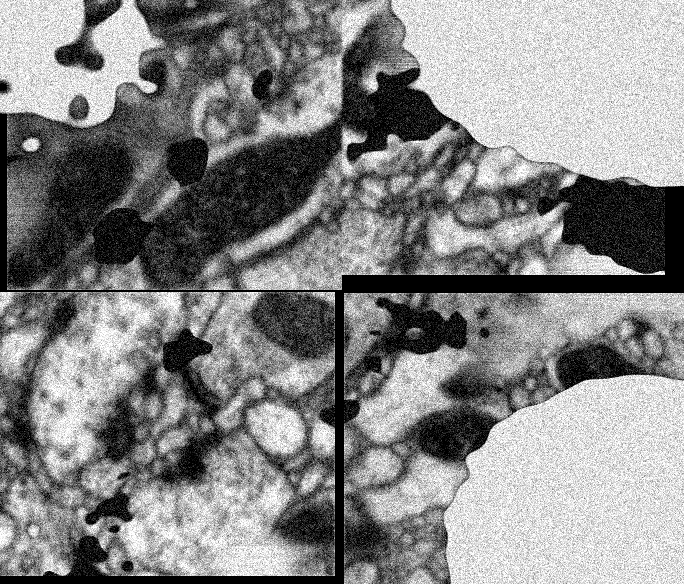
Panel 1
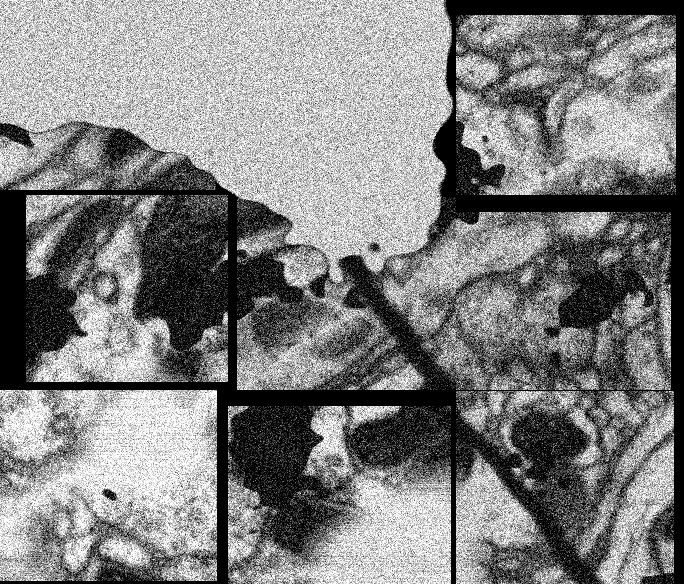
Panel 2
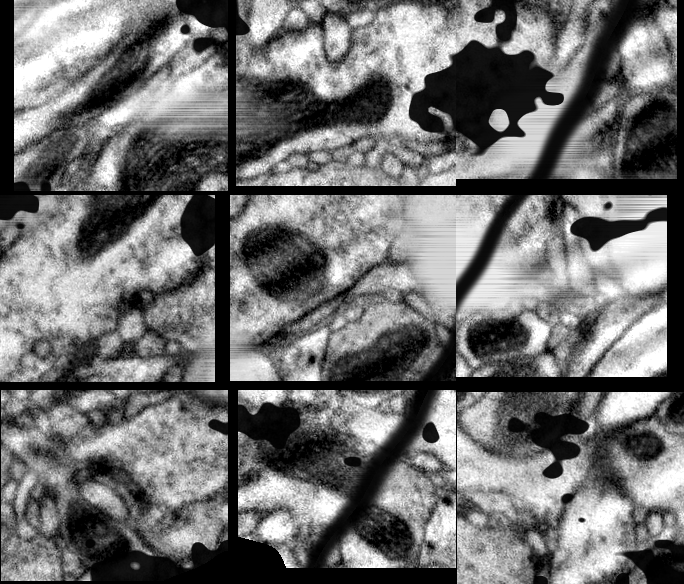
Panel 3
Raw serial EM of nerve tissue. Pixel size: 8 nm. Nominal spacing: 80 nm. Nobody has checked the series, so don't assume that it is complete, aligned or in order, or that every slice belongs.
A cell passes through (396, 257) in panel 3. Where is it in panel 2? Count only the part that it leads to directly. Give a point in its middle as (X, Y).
(427, 315)

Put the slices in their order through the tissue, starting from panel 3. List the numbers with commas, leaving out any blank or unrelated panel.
3, 2, 1

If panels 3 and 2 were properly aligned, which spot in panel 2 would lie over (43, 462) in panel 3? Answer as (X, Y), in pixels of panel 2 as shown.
(73, 520)

